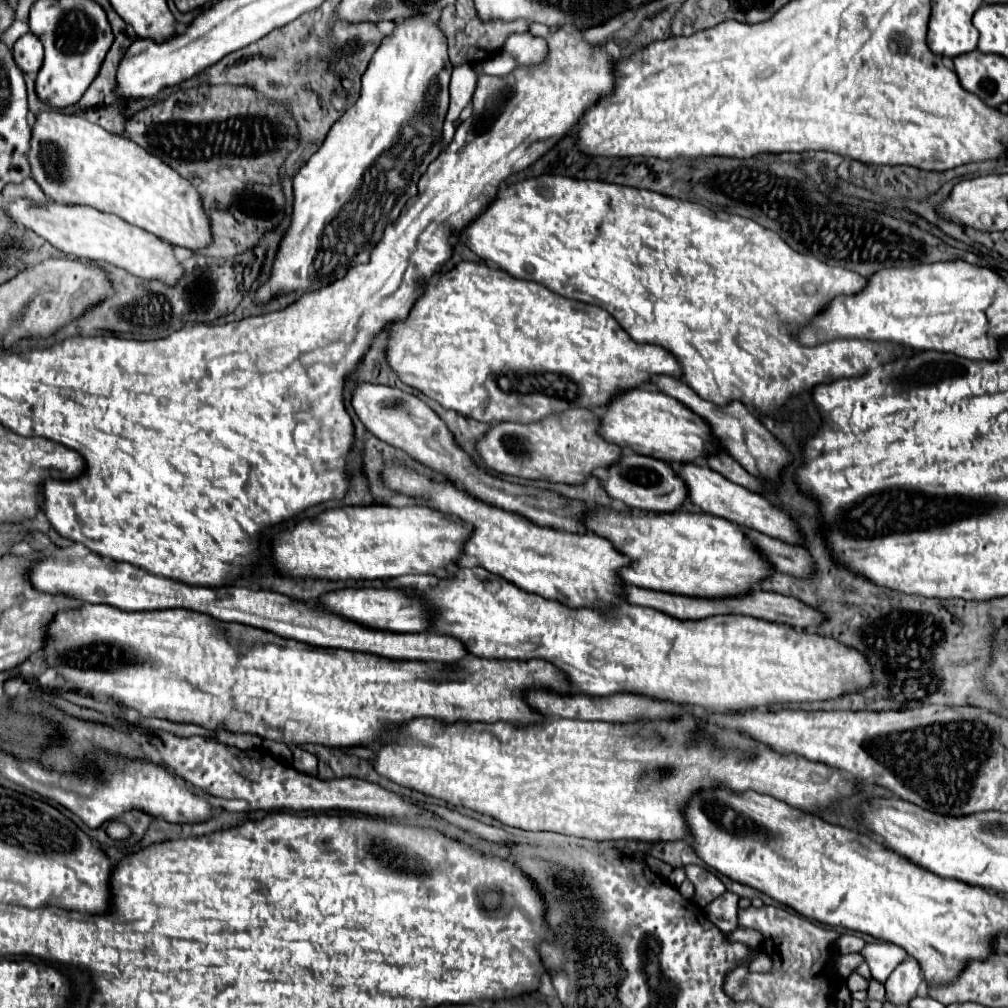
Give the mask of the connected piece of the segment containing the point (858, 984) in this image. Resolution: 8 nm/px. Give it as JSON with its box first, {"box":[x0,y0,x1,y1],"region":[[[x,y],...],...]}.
{"box":[847,972,869,992],"region":[[[853,972],[853,974],[847,978],[847,986],[849,986],[851,992],[855,992],[855,990],[867,990],[867,988],[869,988],[869,982],[867,982],[863,976],[859,976],[857,972]]]}

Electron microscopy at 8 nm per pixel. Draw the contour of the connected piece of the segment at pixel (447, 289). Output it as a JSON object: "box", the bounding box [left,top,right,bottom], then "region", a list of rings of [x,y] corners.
{"box":[383,262,681,424],"region":[[[459,262],[453,270],[439,274],[437,278],[437,286],[433,284],[421,284],[423,294],[417,298],[415,306],[411,308],[407,320],[401,322],[391,322],[385,330],[383,336],[387,336],[387,348],[385,348],[385,358],[387,364],[391,366],[391,370],[399,376],[399,380],[411,388],[417,388],[419,392],[423,392],[425,396],[429,396],[431,400],[439,402],[443,408],[455,410],[463,416],[469,416],[473,420],[479,422],[487,422],[487,424],[497,424],[497,422],[537,422],[545,416],[549,416],[551,412],[557,410],[567,410],[567,408],[601,408],[609,402],[609,398],[613,398],[617,392],[629,390],[629,388],[637,388],[649,382],[649,378],[653,374],[671,374],[675,378],[681,378],[681,368],[677,364],[677,360],[673,358],[673,354],[669,354],[667,350],[655,346],[655,344],[639,344],[635,340],[629,338],[629,334],[617,324],[617,320],[603,308],[593,306],[593,304],[581,304],[577,300],[569,300],[563,298],[555,292],[551,292],[549,288],[541,286],[539,282],[531,282],[531,280],[517,280],[511,274],[487,266],[483,262]]]}

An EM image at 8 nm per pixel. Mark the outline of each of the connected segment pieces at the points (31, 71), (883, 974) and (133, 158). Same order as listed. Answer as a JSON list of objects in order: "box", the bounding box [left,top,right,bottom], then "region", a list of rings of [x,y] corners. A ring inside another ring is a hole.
[{"box":[13,32,43,76],"region":[[[27,32],[25,36],[21,36],[15,44],[13,44],[13,56],[17,60],[17,66],[29,74],[29,76],[37,76],[41,62],[43,62],[43,46],[41,40]]]},{"box":[859,942,907,984],"region":[[[869,942],[859,952],[871,968],[871,976],[881,984],[889,978],[899,962],[907,958],[907,952],[891,942]]]},{"box":[29,112,211,248],"region":[[[41,112],[33,124],[31,148],[29,148],[29,166],[31,178],[41,186],[47,198],[55,202],[71,202],[71,204],[87,204],[101,212],[115,214],[125,222],[139,226],[147,232],[153,232],[161,240],[183,246],[183,248],[205,248],[211,240],[209,218],[201,208],[201,198],[195,188],[181,178],[173,168],[169,168],[163,160],[149,154],[145,148],[135,144],[125,136],[117,136],[85,120],[83,116],[69,116],[61,112]]]}]

